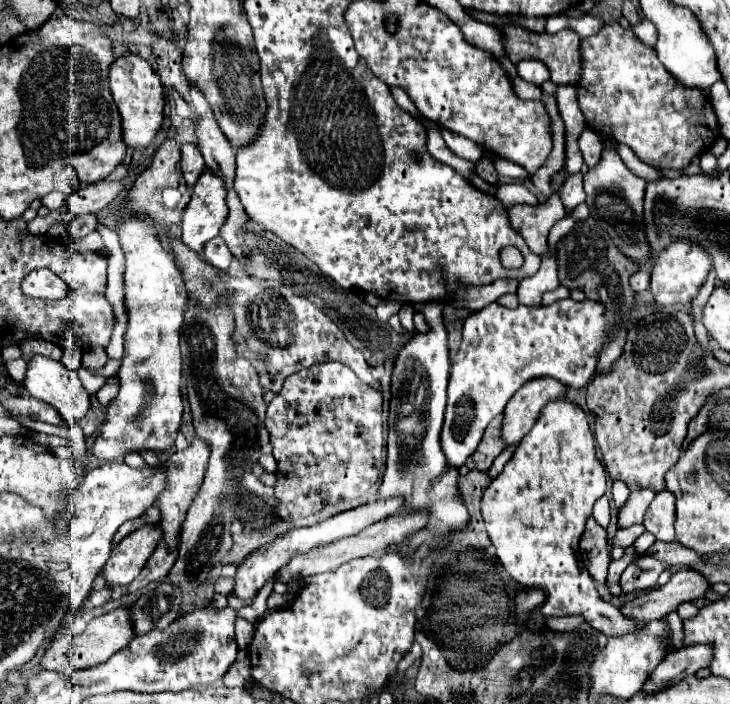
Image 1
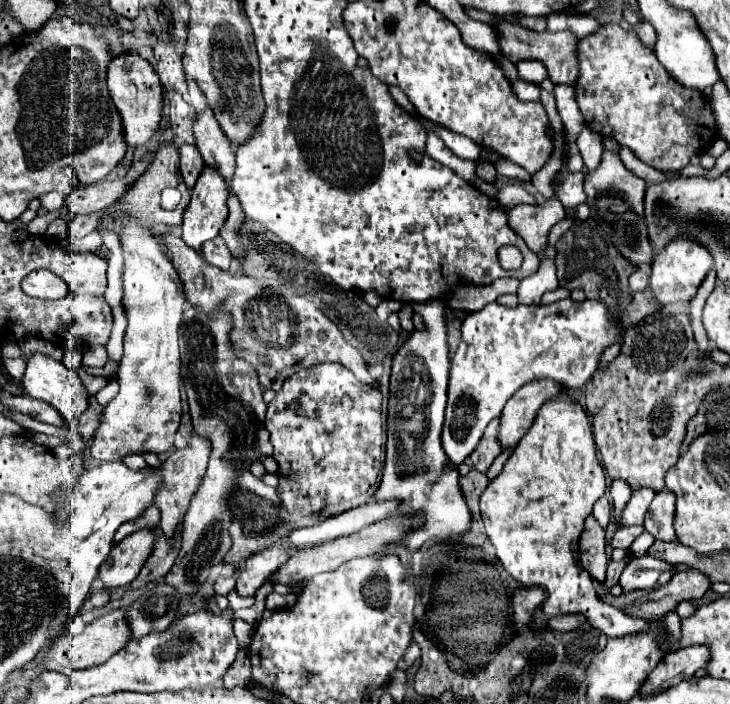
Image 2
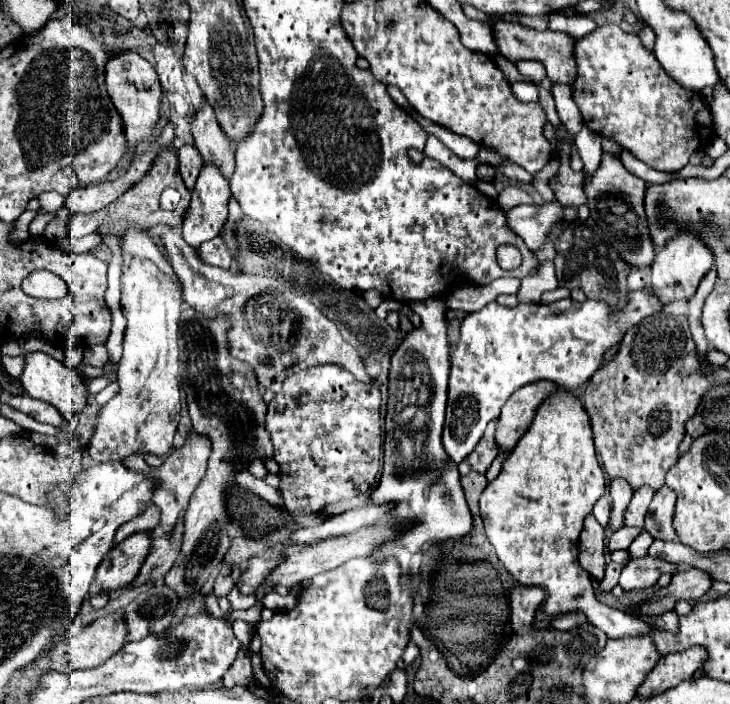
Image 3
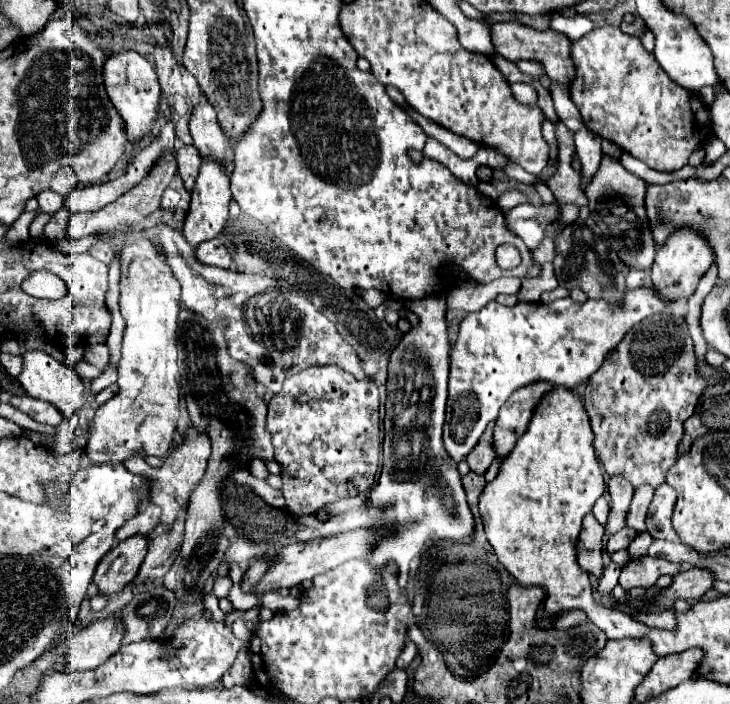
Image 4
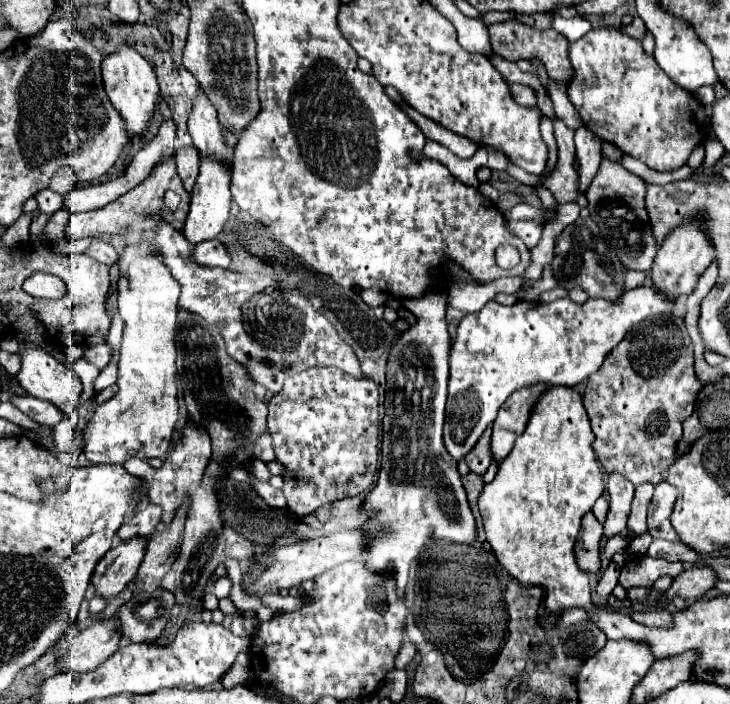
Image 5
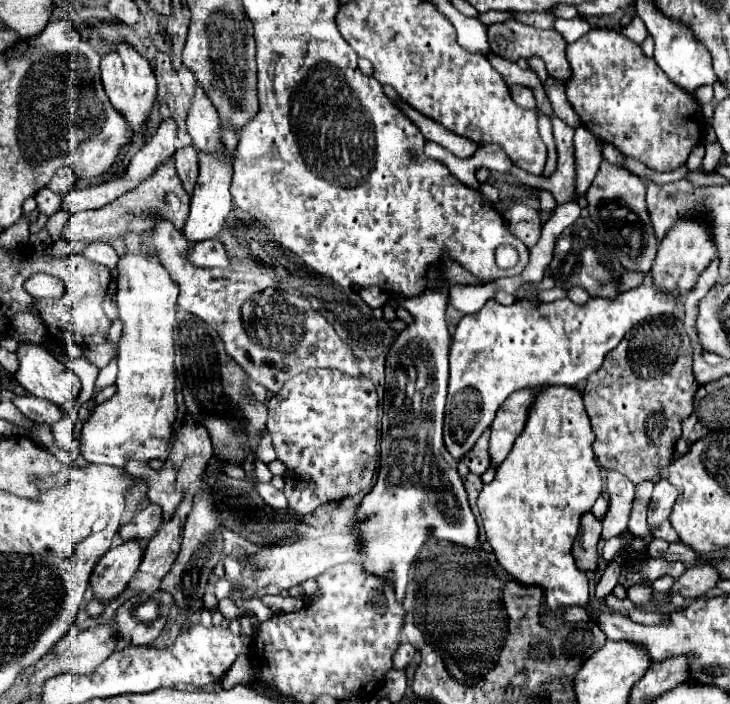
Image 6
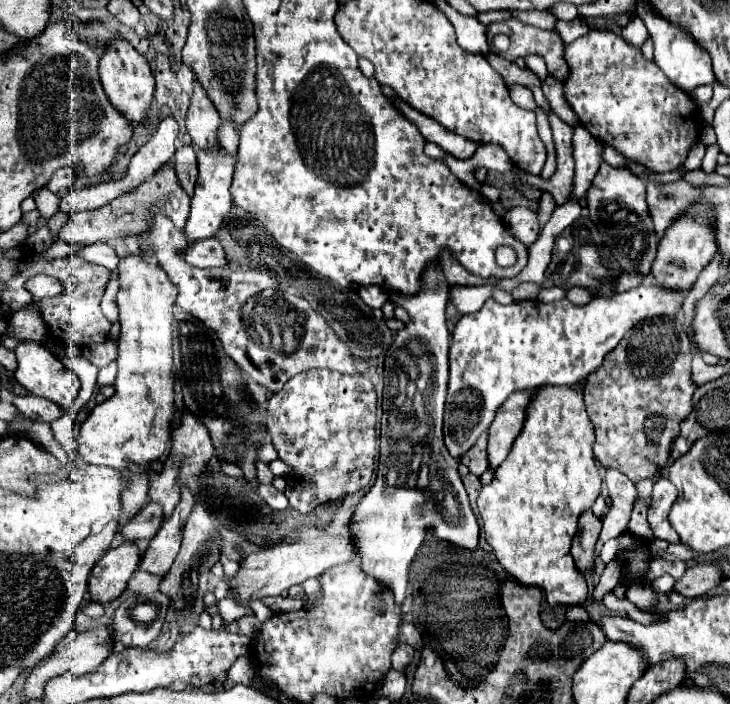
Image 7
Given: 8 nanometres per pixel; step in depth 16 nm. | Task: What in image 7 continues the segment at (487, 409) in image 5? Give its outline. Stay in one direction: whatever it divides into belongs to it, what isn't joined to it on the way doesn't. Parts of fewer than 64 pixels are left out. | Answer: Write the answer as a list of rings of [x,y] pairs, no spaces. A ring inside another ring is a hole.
[[[640,284],[628,292],[616,294],[612,298],[592,298],[584,306],[572,304],[568,298],[544,304],[536,300],[518,300],[508,306],[498,304],[496,300],[486,300],[482,310],[474,314],[464,314],[456,324],[450,344],[450,382],[448,382],[448,398],[446,398],[446,414],[444,414],[444,444],[452,458],[460,458],[468,452],[482,432],[494,420],[496,410],[502,402],[518,390],[532,390],[544,384],[558,384],[558,386],[572,386],[580,384],[592,374],[596,368],[602,366],[604,356],[616,348],[622,336],[640,320],[652,316],[674,316],[678,306],[682,304],[680,292],[670,292],[658,288],[654,284]]]

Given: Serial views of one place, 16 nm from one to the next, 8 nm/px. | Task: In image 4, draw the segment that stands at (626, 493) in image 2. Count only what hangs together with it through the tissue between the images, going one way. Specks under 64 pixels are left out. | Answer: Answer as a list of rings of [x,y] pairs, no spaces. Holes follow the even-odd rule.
[[[612,476],[608,480],[608,492],[612,502],[610,502],[610,518],[606,524],[606,532],[614,534],[626,526],[624,520],[626,520],[630,500],[634,496],[634,488],[622,476]]]

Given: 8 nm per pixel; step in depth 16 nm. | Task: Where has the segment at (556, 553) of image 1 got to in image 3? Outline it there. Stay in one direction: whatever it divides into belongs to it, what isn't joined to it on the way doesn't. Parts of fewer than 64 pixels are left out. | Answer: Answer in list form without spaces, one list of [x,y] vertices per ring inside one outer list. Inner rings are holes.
[[[562,390],[548,398],[536,412],[530,430],[520,438],[512,454],[502,466],[502,472],[492,480],[480,496],[480,516],[484,518],[486,536],[496,548],[496,554],[504,568],[522,584],[522,586],[540,586],[546,592],[544,612],[548,616],[558,616],[566,612],[584,612],[588,622],[600,628],[608,638],[638,636],[648,634],[648,624],[640,618],[634,618],[626,612],[620,612],[612,606],[602,604],[596,598],[590,574],[580,568],[576,542],[584,526],[584,518],[592,512],[594,502],[606,492],[604,470],[596,458],[594,436],[590,428],[588,414],[584,406],[570,392]]]

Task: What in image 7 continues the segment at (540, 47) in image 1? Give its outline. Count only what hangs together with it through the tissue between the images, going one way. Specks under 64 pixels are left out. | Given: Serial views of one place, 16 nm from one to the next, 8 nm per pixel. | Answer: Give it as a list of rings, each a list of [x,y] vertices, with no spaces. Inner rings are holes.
[[[508,18],[504,22],[494,22],[488,26],[488,40],[504,34],[510,40],[506,52],[500,52],[502,58],[514,62],[516,58],[524,58],[530,54],[538,54],[544,58],[548,74],[556,80],[568,78],[568,64],[564,60],[564,40],[558,32],[544,32],[540,28],[532,28],[528,24],[518,22],[516,18]]]

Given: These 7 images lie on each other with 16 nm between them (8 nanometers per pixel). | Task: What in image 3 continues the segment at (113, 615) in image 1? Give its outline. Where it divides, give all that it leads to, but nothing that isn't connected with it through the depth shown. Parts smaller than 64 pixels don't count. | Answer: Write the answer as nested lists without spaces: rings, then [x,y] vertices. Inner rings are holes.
[[[122,610],[90,622],[80,634],[70,638],[68,658],[74,670],[88,670],[102,664],[124,646],[126,636],[128,630]]]

